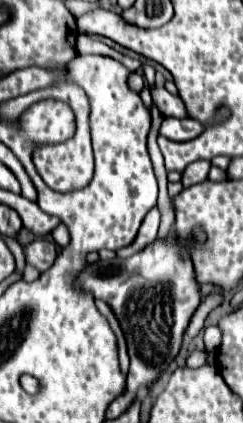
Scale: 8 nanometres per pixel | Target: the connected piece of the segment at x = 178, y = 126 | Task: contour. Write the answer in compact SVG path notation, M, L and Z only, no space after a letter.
M165 118L161 124L161 134L165 134L169 140L191 140L197 138L203 132L201 124L191 118Z

